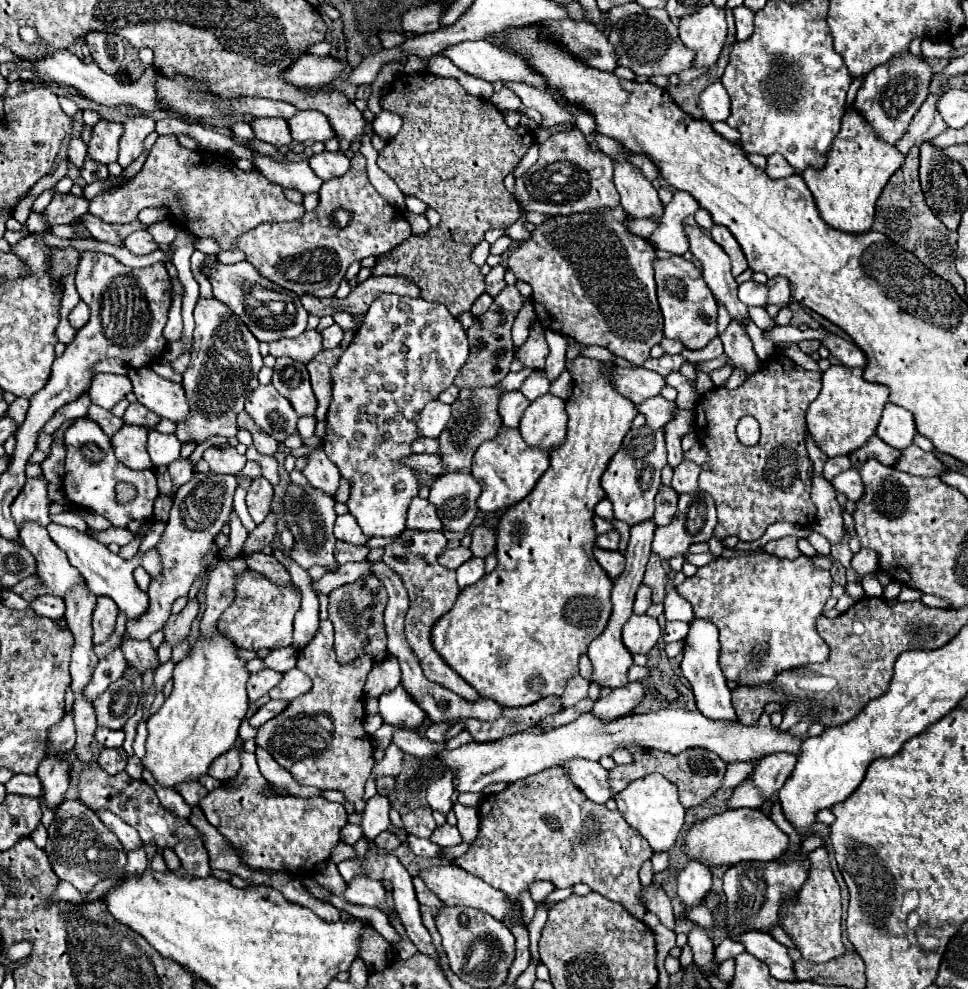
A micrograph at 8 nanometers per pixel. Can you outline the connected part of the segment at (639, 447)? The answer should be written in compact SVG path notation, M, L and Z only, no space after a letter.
M648 426L632 428L620 450L610 460L604 476L602 476L602 488L606 492L606 498L614 506L614 518L626 522L628 526L634 526L638 522L650 520L654 514L654 496L660 486L660 470L666 464L666 446L664 446L664 430L652 432Z

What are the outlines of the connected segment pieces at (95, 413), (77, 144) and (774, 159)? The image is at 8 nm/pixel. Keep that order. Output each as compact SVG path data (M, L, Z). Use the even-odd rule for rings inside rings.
M90 404L88 416L90 416L94 422L98 422L100 428L102 428L108 436L112 436L112 434L114 434L116 430L120 430L120 426L124 424L124 422L122 422L120 418L116 418L110 410L104 410L104 408L96 406L96 404Z
M72 138L72 140L70 140L68 160L70 160L78 170L82 170L84 160L86 160L86 144L84 144L80 138Z
M772 154L768 156L768 166L766 166L766 174L770 178L786 178L794 174L794 168L790 168L790 164L780 156L780 154Z

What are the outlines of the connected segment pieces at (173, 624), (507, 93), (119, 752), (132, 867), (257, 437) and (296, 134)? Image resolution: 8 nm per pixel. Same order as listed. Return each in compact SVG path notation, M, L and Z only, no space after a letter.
M196 600L188 602L180 614L172 614L162 628L164 642L170 646L178 646L180 642L184 642L190 634L190 626L192 626L196 614L198 614L198 602Z
M502 88L500 92L494 92L490 102L498 108L498 110L520 110L522 108L522 100L516 96L516 92L512 92L510 88Z
M102 748L96 762L108 774L116 774L126 768L126 760L128 760L128 754L122 748Z
M140 848L138 852L130 852L128 854L128 864L124 868L126 874L130 874L130 876L142 876L146 868L148 868L148 858L146 858L144 848Z
M252 426L250 432L252 432L252 438L254 438L254 446L256 446L256 450L258 450L262 456L274 456L274 454L276 454L276 450L278 450L276 438L268 436L264 430L260 430L260 428L256 428L256 426Z
M298 112L296 116L292 116L288 120L292 138L298 142L326 142L330 138L334 138L334 130L332 124L328 124L328 118L322 112Z

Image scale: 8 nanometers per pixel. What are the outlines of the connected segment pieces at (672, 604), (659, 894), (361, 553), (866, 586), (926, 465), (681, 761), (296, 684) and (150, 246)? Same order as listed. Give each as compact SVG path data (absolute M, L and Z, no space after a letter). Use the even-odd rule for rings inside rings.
M672 576L666 584L666 598L664 598L664 616L666 620L682 620L690 623L694 618L692 607L682 596L678 596L676 586L672 582Z
M642 886L642 896L646 898L646 910L654 912L660 918L660 924L664 924L666 928L674 930L676 928L676 920L674 920L674 912L672 912L672 904L668 900L668 896L664 894L662 888L654 888L650 886Z
M342 540L336 542L334 548L334 558L338 564L348 564L348 562L362 562L368 554L366 546L352 546L352 544L344 544Z
M873 573L867 574L862 578L862 586L868 597L881 597L883 595L884 587Z
M912 444L902 450L900 460L894 464L894 468L916 476L938 476L944 470L944 464L932 452L924 452Z
M692 748L692 750L686 750L686 752L676 754L676 756L672 756L668 752L644 750L644 752L636 752L634 760L630 764L616 766L612 772L608 772L608 784L610 784L612 792L618 794L632 780L636 780L640 776L648 776L652 772L658 772L658 774L666 776L672 784L676 784L680 804L688 810L688 808L696 808L698 804L702 804L706 798L710 798L720 788L724 772L726 772L726 764L716 754L712 754L708 750L702 750L702 748Z
M292 668L292 670L288 670L288 672L284 674L282 682L280 682L276 688L270 690L268 696L290 702L290 700L306 694L306 692L310 690L310 686L312 686L310 676L306 676L306 674L304 674L302 670L298 670L298 668Z
M138 230L138 232L130 234L130 236L124 240L124 246L126 246L132 254L136 254L136 256L150 254L150 252L154 252L154 250L158 248L148 230Z

